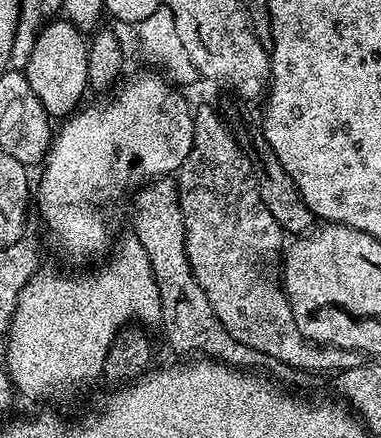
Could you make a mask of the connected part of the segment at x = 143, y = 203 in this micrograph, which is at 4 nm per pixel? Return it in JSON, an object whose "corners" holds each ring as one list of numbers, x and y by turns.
{"corners":[[170,177,156,179,145,184,135,195,138,196,134,199,132,234,140,241,140,245,144,245,148,261,152,261,152,273,156,289,160,289,162,306,160,330,166,334,167,345,178,357,205,357,239,369,266,369,262,367,270,366,269,374,282,385,290,385,286,383,300,379,299,372,294,368,272,362,264,353,248,349,248,345,240,345,240,341,236,341,236,337,232,337,232,333,220,325,220,317,216,317,208,297,204,297,204,289,200,289,200,281,196,281,186,256,182,201,177,182]]}

